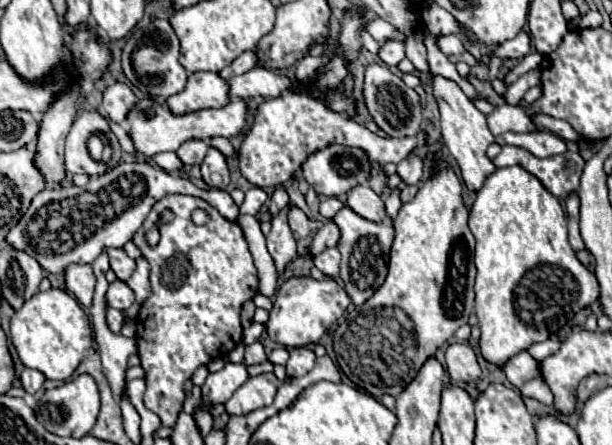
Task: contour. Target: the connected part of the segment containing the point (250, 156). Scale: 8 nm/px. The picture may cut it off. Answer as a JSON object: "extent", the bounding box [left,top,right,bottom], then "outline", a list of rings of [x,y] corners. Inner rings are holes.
{"extent":[240,92,426,188],"outline":[[[286,92],[284,96],[272,98],[264,104],[260,104],[254,126],[246,134],[242,146],[240,146],[240,170],[242,176],[252,182],[258,188],[268,186],[280,186],[288,182],[294,172],[300,168],[300,164],[316,150],[322,150],[330,144],[342,144],[342,146],[360,146],[364,148],[376,164],[386,162],[402,162],[416,146],[426,144],[426,132],[420,132],[414,138],[380,138],[372,134],[368,128],[328,110],[324,104],[304,96],[304,94],[292,94]]]}

